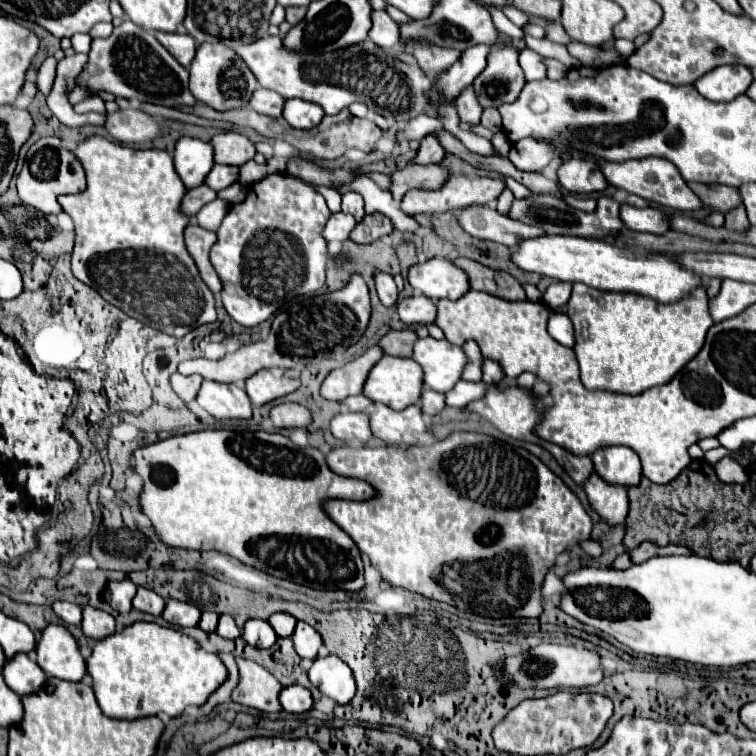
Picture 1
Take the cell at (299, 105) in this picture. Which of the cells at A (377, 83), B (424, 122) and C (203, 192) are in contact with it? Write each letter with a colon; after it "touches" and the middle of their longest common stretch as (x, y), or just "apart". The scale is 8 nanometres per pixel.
A: touches (308, 102)
B: apart
C: apart

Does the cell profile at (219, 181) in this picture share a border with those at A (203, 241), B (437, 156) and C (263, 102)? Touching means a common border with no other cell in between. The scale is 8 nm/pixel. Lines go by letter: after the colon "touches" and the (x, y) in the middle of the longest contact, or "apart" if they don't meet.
A: apart
B: apart
C: apart

